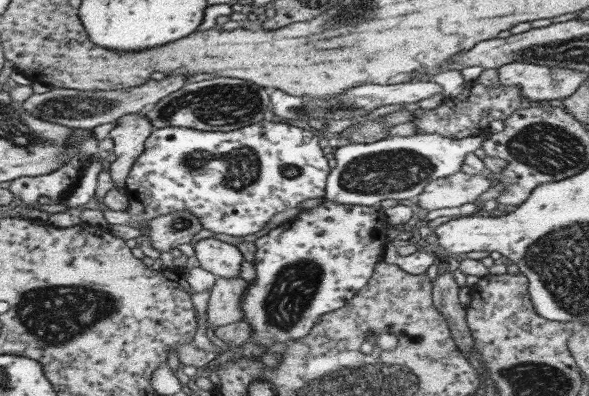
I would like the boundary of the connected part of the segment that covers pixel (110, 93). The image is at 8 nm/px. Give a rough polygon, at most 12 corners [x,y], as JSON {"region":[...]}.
{"region":[[188,76],[142,86],[53,88],[21,102],[50,123],[92,129],[141,112]]}

